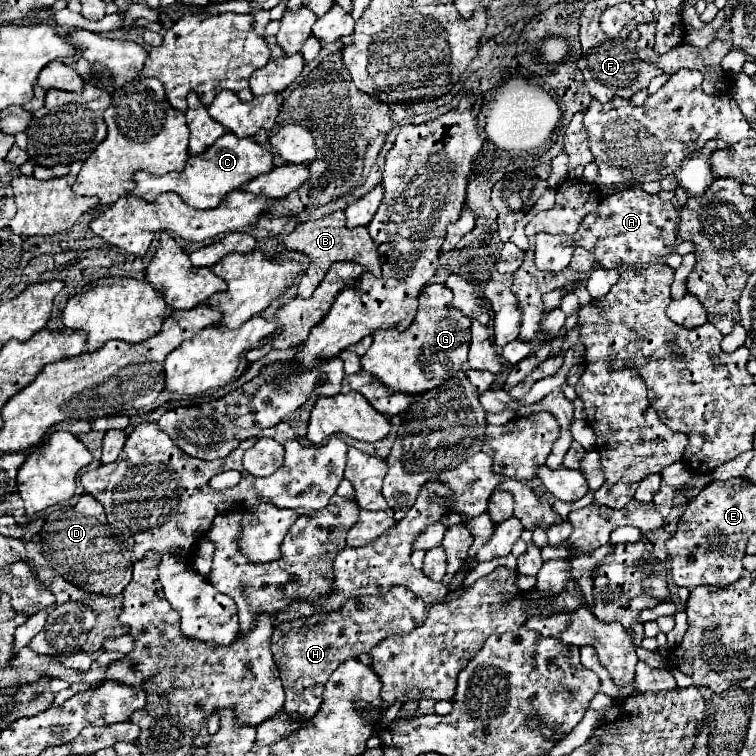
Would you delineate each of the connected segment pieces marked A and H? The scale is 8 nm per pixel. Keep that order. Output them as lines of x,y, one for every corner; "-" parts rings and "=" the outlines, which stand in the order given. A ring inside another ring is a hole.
640,188
618,190
604,198
596,212
584,218
574,240
578,246
590,250
596,256
596,262
606,270
660,262
666,254
676,250
678,210
674,202
662,202
658,196
=
392,586
384,596
366,596
348,600
342,610
328,614
314,614
302,620
292,620
274,626
272,654
284,684
286,712
298,712
302,720
310,720
322,702
322,690
338,664
370,652
382,638
390,634
412,632
426,618
426,604
422,598
402,586

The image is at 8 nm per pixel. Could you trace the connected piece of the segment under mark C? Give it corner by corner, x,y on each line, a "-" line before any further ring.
228,132
222,138
218,138
206,152
198,156
190,156
182,172
170,172
164,176
138,172
136,188
132,190
132,194
144,198
146,202
154,202
160,194
174,192
192,208
214,208
222,204
226,194
238,190
252,178
270,172
272,168
274,168
274,154
270,150
258,146
252,138
238,138

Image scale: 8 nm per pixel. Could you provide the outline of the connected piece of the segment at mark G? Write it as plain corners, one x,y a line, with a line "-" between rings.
444,284
424,286
418,298
418,314
404,330
378,330
368,352
362,356
362,368
382,380
390,390
424,394
452,378
468,360
470,318
450,306
452,292

